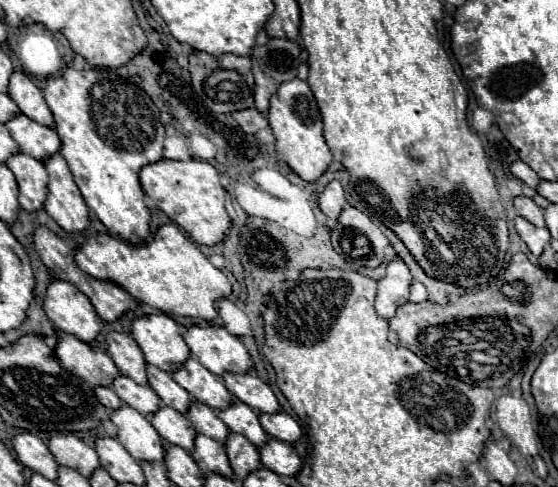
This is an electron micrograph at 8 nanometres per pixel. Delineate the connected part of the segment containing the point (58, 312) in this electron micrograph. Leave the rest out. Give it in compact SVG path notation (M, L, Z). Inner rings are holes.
M53 281L47 287L47 297L45 297L45 313L49 317L49 321L53 323L55 329L63 331L63 333L71 333L77 339L85 341L85 343L93 343L101 331L101 319L95 313L95 307L91 305L91 301L87 299L85 293L81 293L75 285L67 283L67 281Z

